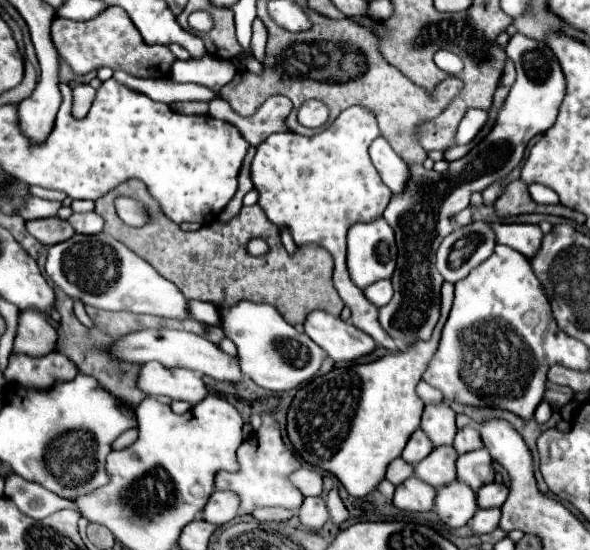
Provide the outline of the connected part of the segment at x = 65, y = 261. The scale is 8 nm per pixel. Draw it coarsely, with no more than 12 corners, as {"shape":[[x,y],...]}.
{"shape":[[108,233],[48,249],[46,275],[96,309],[190,317],[178,287]]}

